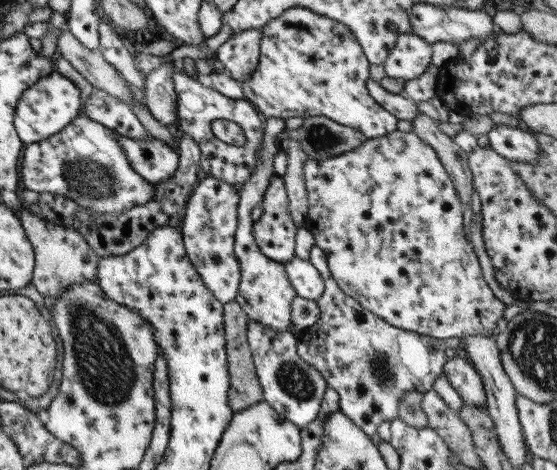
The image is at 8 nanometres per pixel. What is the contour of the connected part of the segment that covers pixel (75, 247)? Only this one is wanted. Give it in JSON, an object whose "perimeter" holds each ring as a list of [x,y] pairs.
{"perimeter":[[[27,204],[20,211],[20,223],[28,239],[32,242],[35,255],[32,283],[40,294],[57,298],[74,282],[98,282],[98,260],[100,257],[88,245],[86,239],[74,231],[60,225],[48,223],[44,217],[37,216],[30,211]]]}

